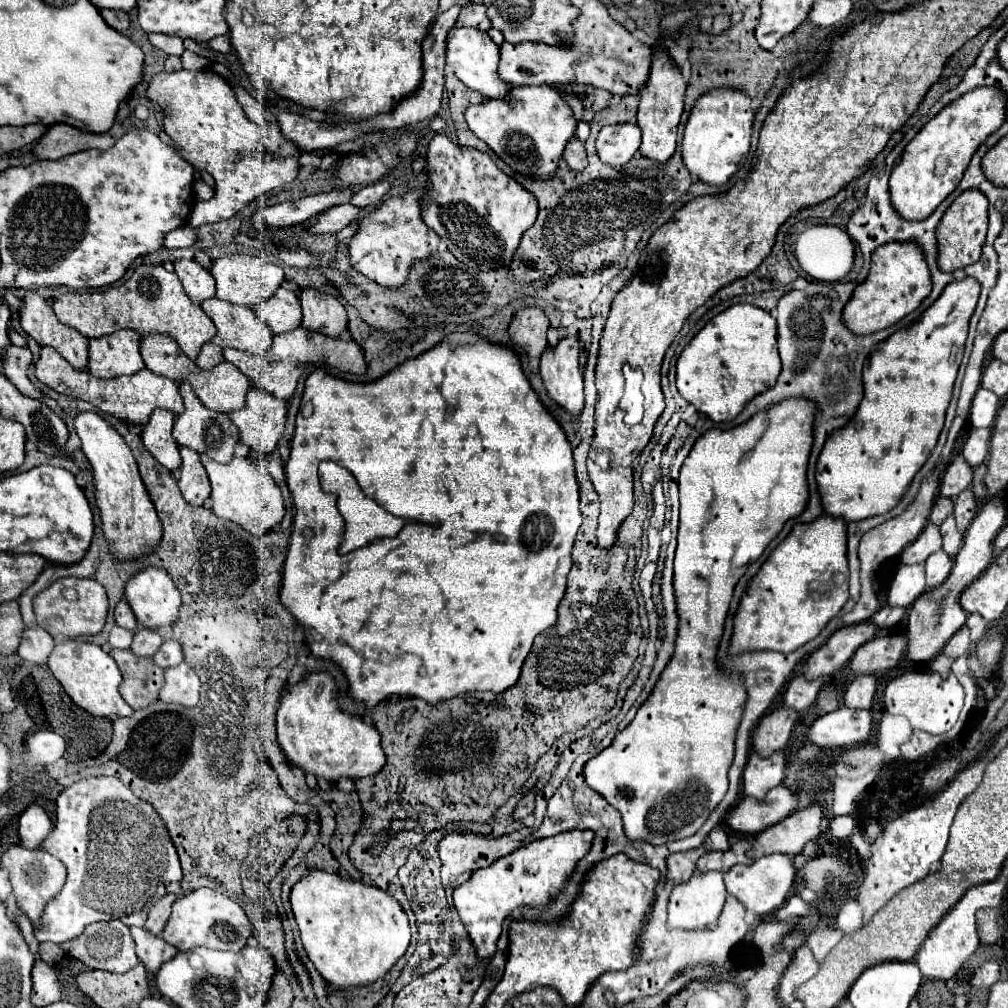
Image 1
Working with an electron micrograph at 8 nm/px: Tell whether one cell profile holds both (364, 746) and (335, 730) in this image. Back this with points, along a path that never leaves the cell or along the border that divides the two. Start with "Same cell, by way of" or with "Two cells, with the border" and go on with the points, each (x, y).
Same cell, by way of (353, 739)

